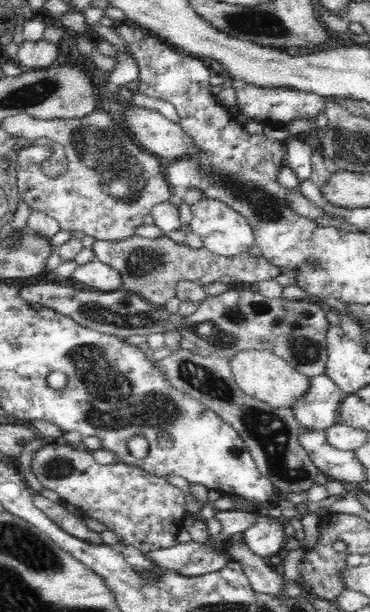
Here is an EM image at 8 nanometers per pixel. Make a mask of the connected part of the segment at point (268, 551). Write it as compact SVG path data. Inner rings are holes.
M258 513L256 524L243 532L243 540L250 550L260 558L268 559L285 548L286 535L283 524L272 517Z

